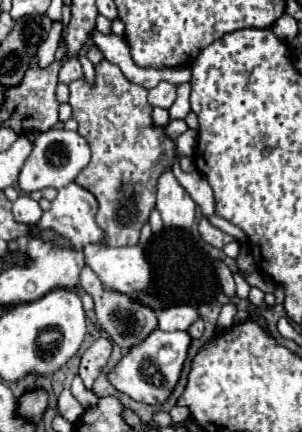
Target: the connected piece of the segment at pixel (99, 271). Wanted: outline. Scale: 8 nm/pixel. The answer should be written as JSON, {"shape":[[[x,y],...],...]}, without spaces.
{"shape":[[[104,242],[82,248],[84,262],[100,282],[116,292],[134,296],[150,284],[150,266],[140,246],[108,246]]]}

